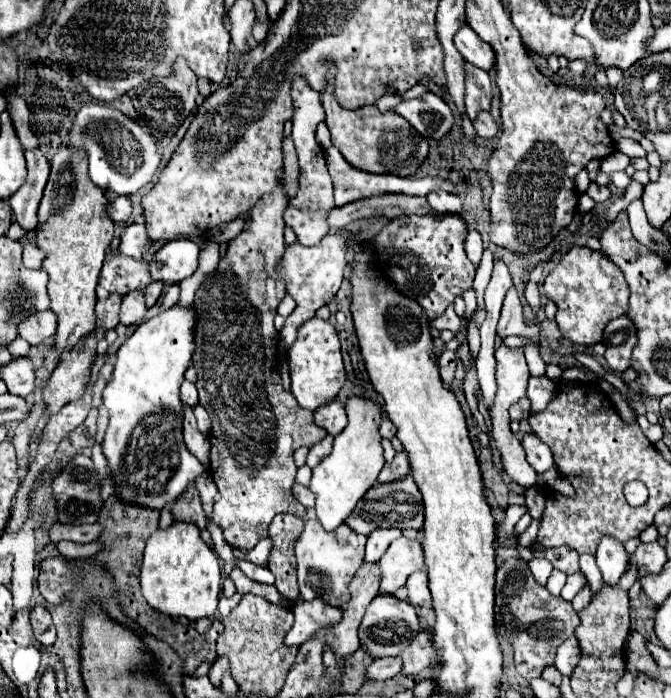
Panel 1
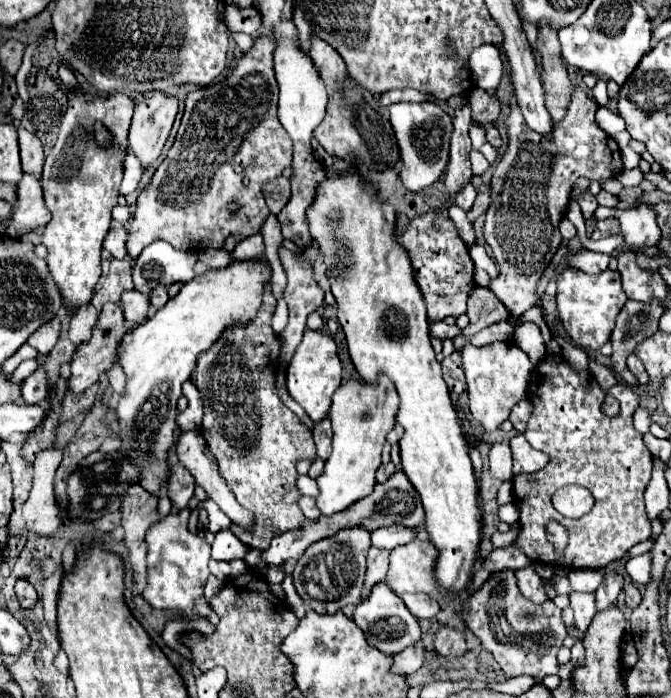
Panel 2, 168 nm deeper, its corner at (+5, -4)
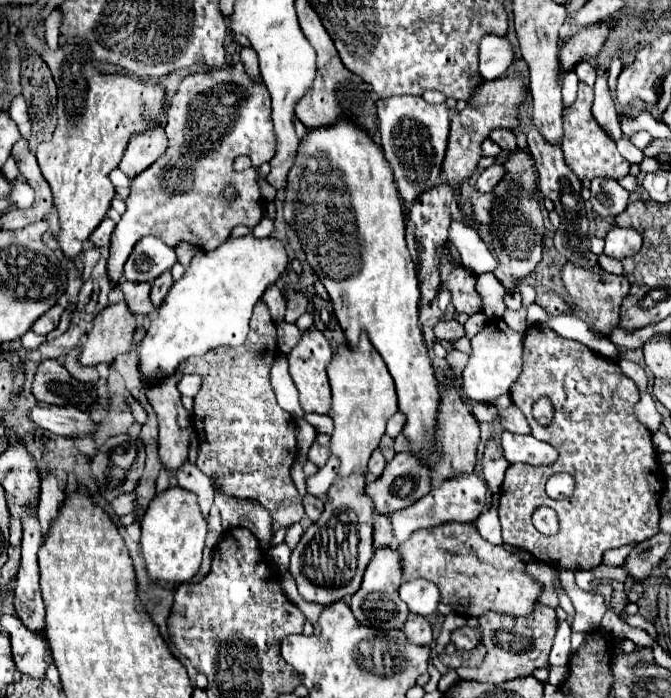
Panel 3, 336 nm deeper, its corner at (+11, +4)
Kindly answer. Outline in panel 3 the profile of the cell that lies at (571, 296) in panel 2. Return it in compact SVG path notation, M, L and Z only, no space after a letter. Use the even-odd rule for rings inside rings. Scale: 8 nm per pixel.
M565 263L563 269L561 269L561 279L563 279L563 285L565 285L567 295L571 297L573 307L575 307L579 313L587 315L589 325L591 325L597 333L607 335L613 327L617 327L621 301L623 301L625 295L629 293L629 281L625 279L625 275L607 273L607 271L601 269L599 265L597 265L597 267L591 267L591 269L583 269L583 267L577 267L577 265L573 265L573 263Z

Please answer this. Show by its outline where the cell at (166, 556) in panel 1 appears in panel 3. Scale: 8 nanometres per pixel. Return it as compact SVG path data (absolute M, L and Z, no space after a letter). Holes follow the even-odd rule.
M171 487L157 495L143 519L141 519L141 555L145 559L147 573L159 583L185 583L191 581L201 565L201 553L205 545L207 525L197 505L197 495L181 487Z

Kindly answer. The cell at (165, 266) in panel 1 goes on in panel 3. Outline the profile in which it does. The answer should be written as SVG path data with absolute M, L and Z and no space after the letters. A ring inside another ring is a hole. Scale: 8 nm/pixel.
M153 235L137 241L133 247L127 263L125 263L125 277L129 281L147 281L151 283L161 273L169 271L177 263L175 249L161 243Z

